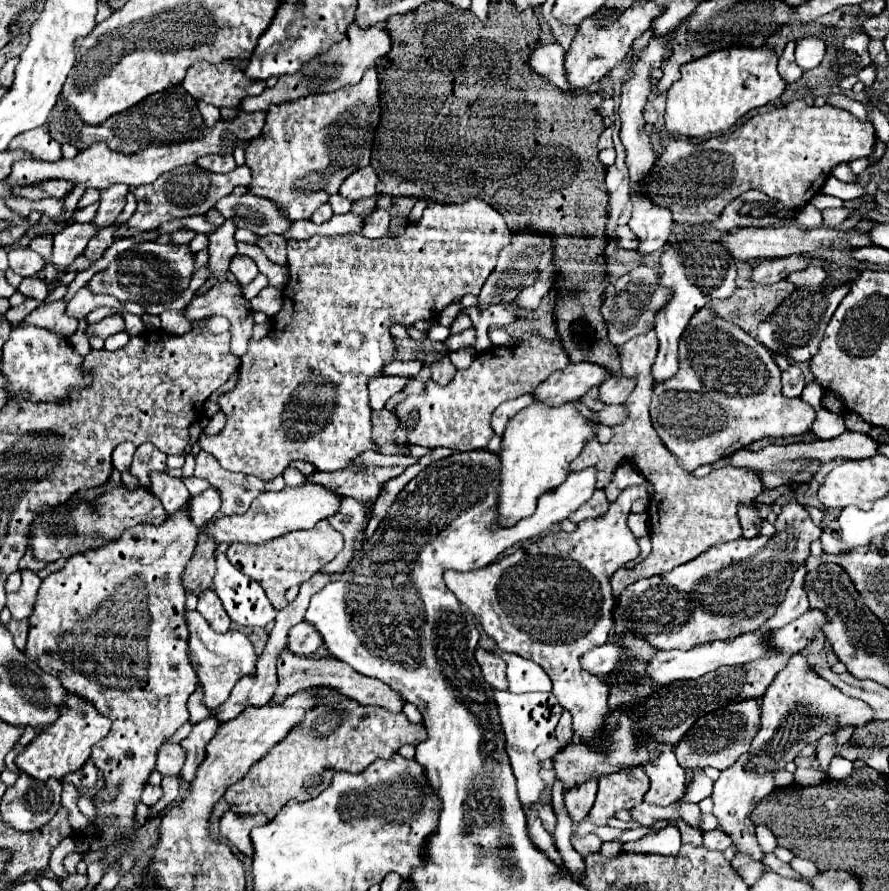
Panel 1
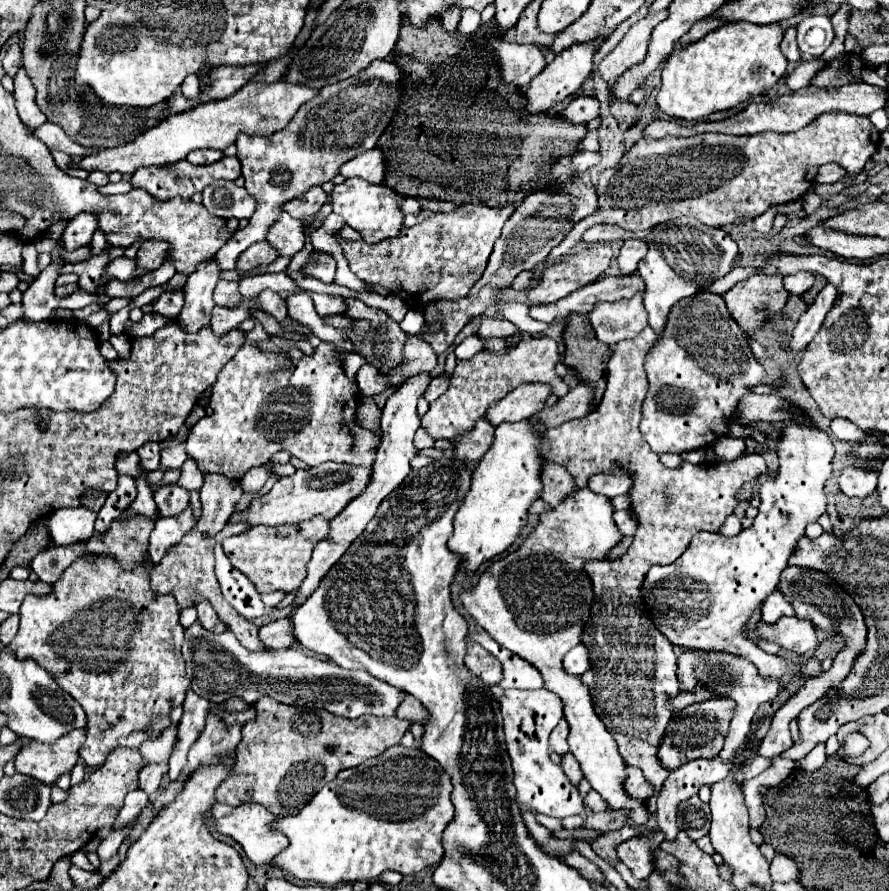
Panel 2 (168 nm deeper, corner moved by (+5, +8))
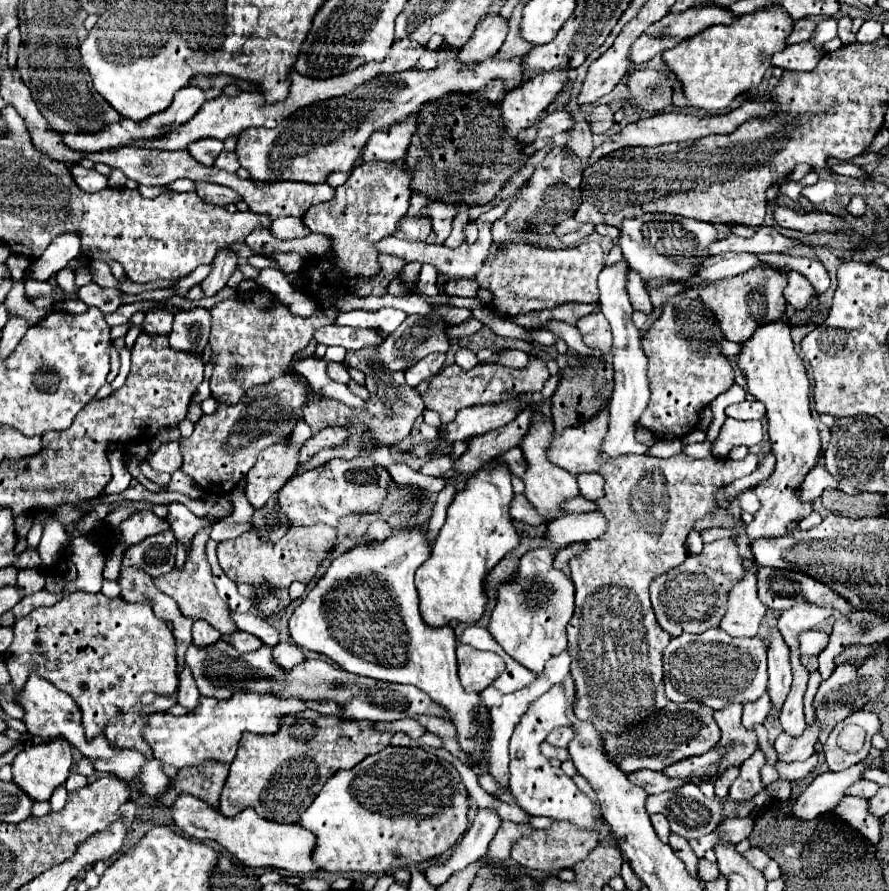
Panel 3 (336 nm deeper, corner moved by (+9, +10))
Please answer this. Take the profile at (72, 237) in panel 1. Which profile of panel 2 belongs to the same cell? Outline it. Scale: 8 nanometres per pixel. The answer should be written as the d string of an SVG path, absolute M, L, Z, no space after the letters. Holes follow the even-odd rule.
M58 240L58 248L52 252L52 264L40 272L40 276L28 286L28 290L22 296L22 306L24 306L22 320L42 322L50 318L52 310L60 308L60 298L56 298L54 294L54 282L62 268L62 264L58 264L62 252L64 248L60 248L60 240Z

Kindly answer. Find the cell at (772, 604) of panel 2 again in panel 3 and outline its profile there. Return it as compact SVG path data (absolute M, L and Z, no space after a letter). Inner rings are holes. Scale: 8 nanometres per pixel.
M774 626L770 628L768 634L768 694L772 698L772 706L782 708L788 692L790 692L790 684L792 684L792 672L790 672L790 650L780 634L780 630L776 630Z

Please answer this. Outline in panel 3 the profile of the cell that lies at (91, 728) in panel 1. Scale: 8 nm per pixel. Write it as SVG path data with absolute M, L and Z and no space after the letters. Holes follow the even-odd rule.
M54 738L44 744L26 746L12 762L14 782L32 798L32 800L50 800L56 786L64 784L72 766L72 746L64 738Z

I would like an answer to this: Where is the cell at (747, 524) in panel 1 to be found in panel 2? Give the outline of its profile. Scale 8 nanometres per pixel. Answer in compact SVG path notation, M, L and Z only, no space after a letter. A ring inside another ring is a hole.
M732 514L732 516L728 516L728 520L722 524L722 528L718 530L718 534L722 534L722 536L736 536L740 530L742 530L742 524L740 524L740 520Z

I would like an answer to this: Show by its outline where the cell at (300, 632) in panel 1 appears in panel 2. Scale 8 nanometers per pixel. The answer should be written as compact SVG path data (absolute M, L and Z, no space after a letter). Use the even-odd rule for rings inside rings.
M280 618L276 622L270 622L266 626L260 626L258 638L270 650L296 646L296 640L292 640L292 636L288 636L288 618Z

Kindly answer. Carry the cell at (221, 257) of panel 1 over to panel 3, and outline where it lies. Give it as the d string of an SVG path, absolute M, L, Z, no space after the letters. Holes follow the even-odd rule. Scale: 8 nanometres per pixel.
M192 308L186 312L178 312L174 316L174 328L168 336L170 346L174 350L186 352L202 352L208 344L210 336L210 310L206 308Z

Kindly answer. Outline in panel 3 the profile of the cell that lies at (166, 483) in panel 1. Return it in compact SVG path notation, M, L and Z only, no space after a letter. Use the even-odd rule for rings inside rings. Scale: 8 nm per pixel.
M170 502L170 504L168 504L166 522L168 522L170 528L174 530L176 540L178 540L178 542L184 542L186 546L190 546L194 534L208 524L206 518L194 516L182 502Z

